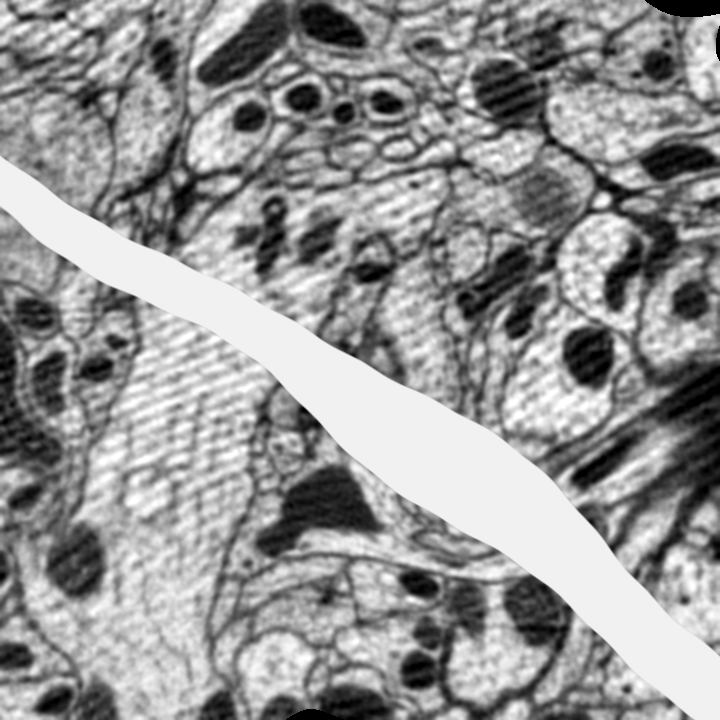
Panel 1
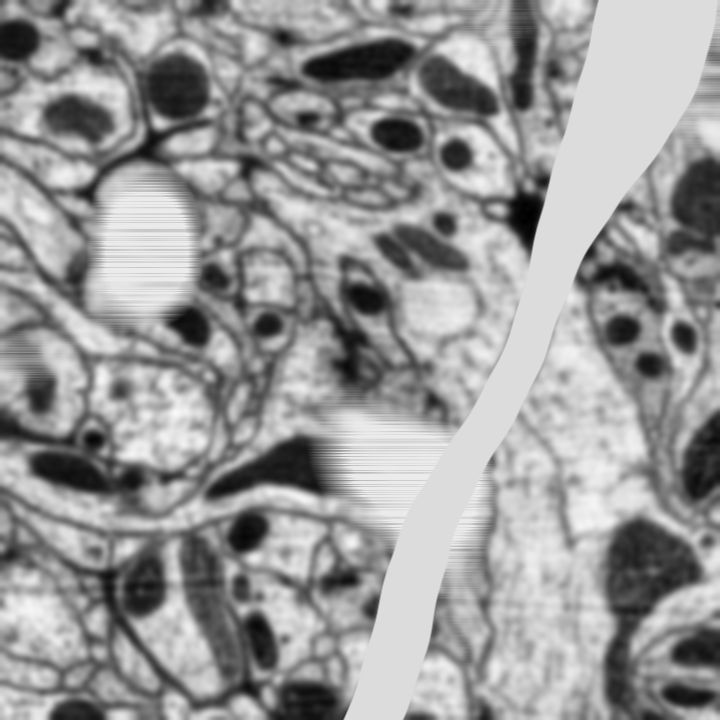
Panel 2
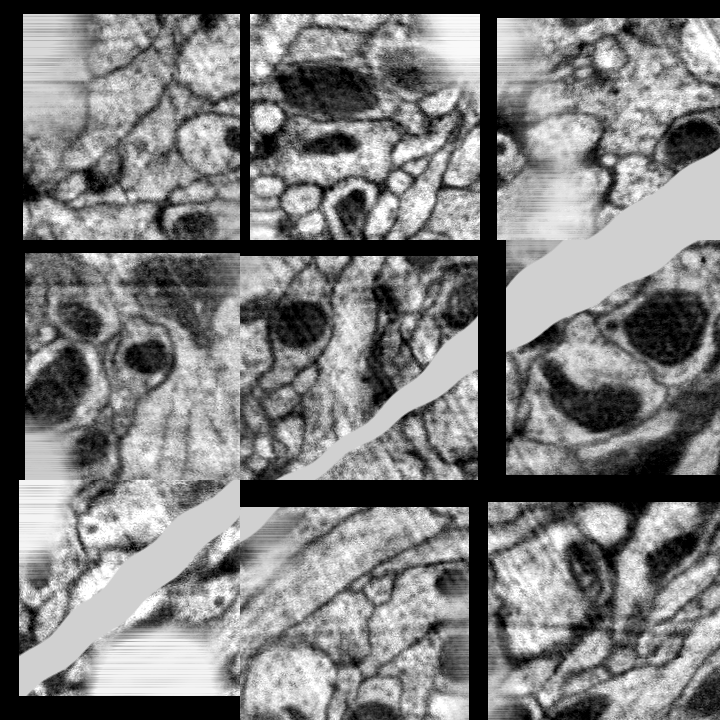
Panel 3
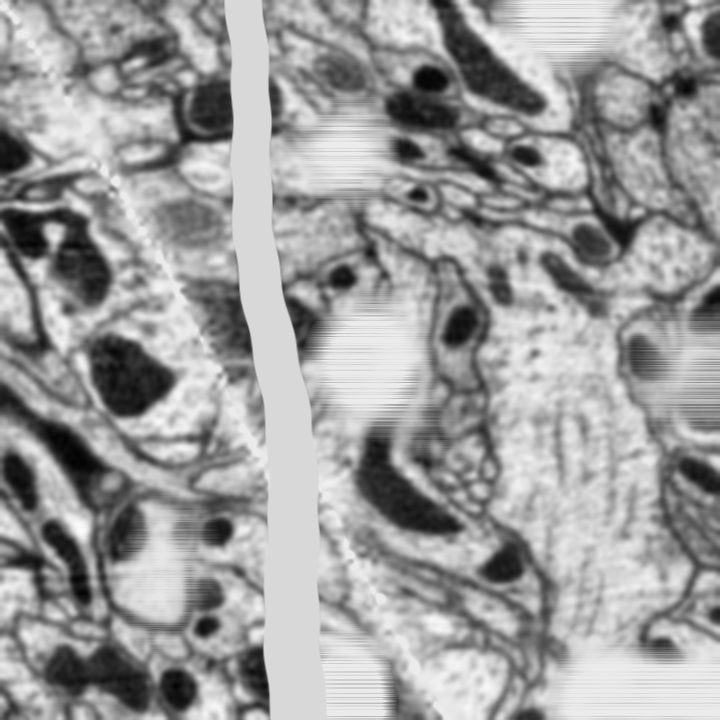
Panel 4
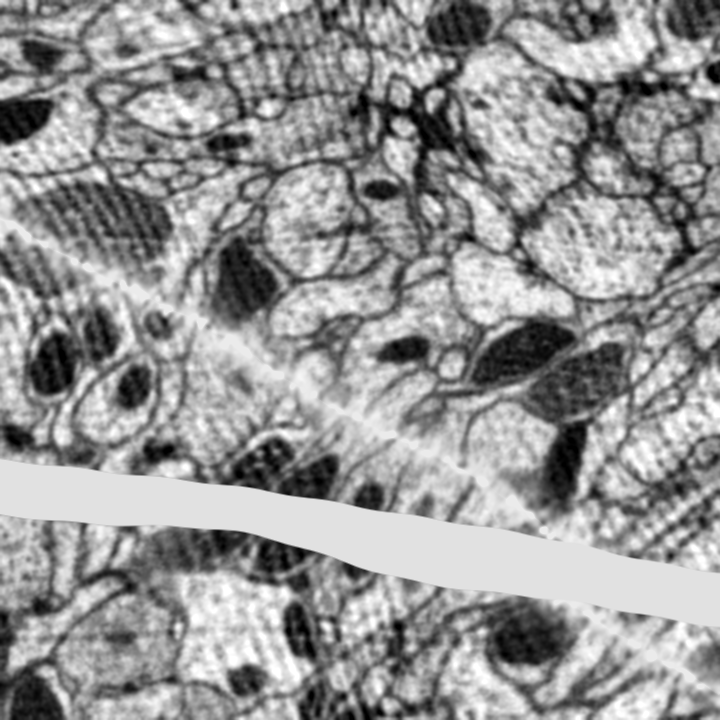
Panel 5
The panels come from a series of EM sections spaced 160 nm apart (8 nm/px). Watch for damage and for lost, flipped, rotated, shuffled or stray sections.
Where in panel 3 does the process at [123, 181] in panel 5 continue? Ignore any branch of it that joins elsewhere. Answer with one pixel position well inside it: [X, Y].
[191, 227]

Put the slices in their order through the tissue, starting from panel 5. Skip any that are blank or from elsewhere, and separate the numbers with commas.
5, 3, 4, 1, 2

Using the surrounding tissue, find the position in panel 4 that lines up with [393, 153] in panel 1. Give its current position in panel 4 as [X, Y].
[403, 186]

